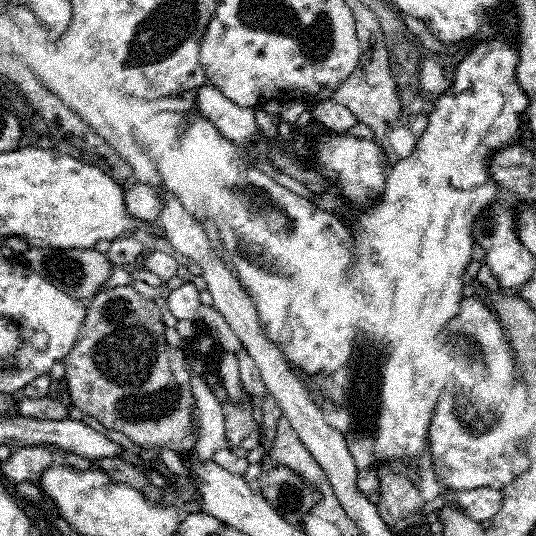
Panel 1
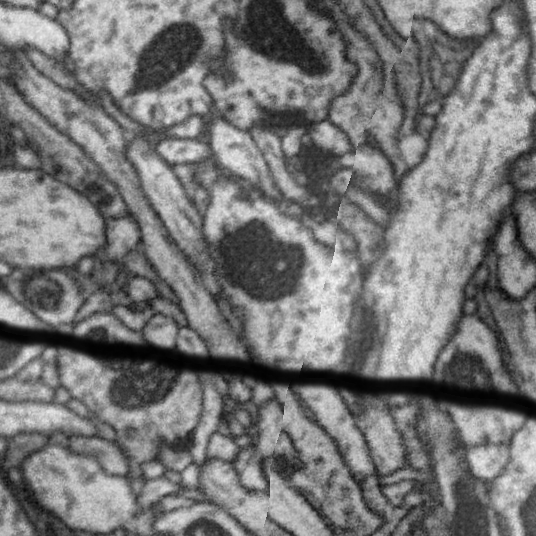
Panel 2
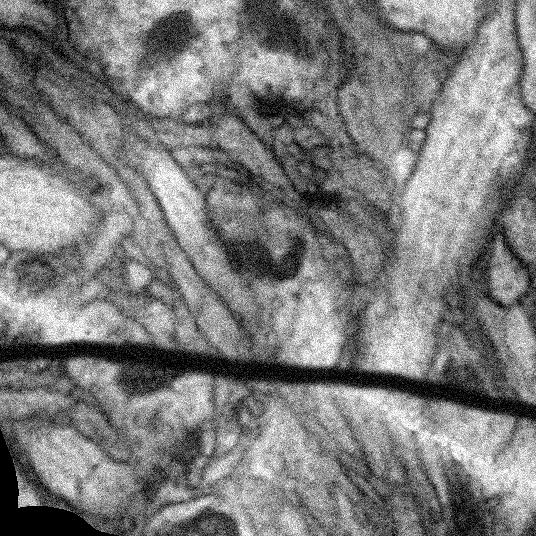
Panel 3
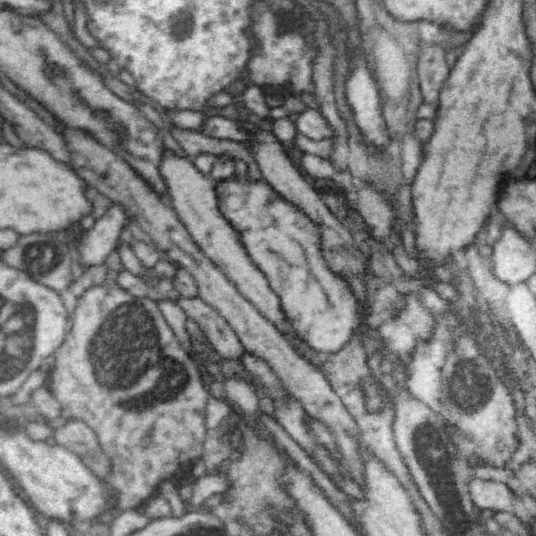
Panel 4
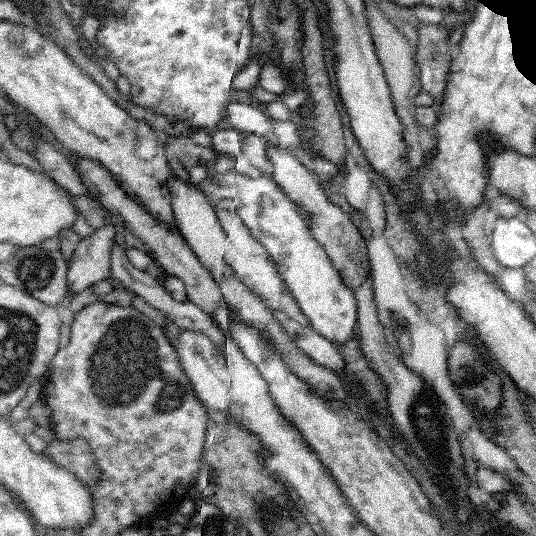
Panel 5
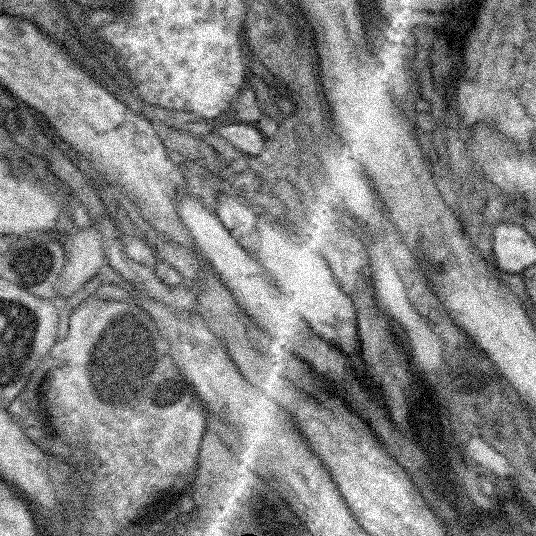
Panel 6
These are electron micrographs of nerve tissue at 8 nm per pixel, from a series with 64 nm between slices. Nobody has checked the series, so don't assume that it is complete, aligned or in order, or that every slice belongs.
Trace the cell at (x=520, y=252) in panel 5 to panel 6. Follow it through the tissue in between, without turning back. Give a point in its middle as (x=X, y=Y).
(x=515, y=250)

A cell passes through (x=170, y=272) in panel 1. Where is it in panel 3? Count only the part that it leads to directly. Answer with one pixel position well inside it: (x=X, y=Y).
(x=136, y=277)

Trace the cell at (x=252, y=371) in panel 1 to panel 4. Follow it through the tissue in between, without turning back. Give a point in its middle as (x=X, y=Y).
(x=229, y=346)

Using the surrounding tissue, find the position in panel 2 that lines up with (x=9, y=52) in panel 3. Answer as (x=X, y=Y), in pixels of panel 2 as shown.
(x=10, y=68)

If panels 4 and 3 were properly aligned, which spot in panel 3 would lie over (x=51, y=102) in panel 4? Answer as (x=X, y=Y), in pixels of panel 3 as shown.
(x=43, y=114)

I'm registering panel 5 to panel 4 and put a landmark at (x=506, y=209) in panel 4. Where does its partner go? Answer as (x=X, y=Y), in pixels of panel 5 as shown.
(x=508, y=195)

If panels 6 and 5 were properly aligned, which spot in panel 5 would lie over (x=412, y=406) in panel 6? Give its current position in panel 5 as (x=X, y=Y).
(x=411, y=399)

